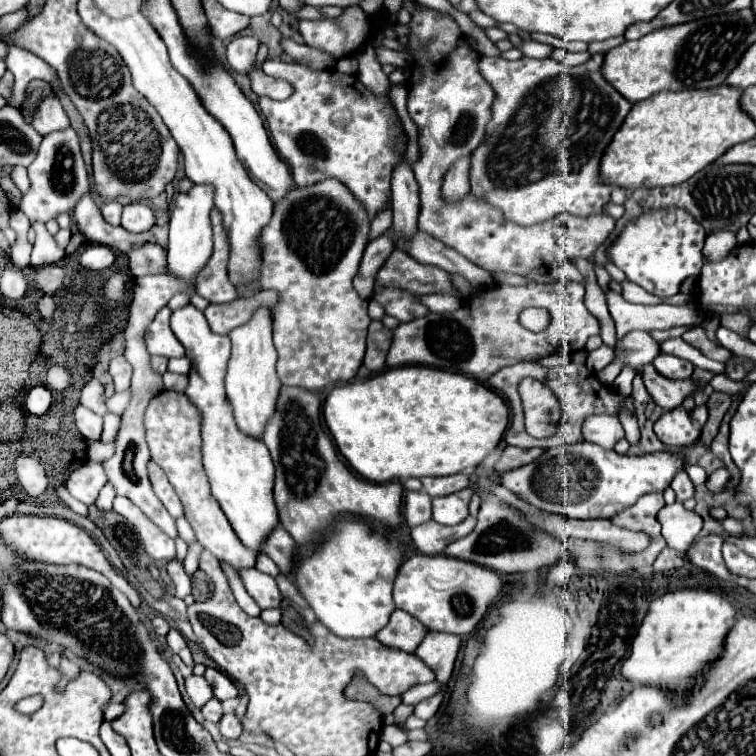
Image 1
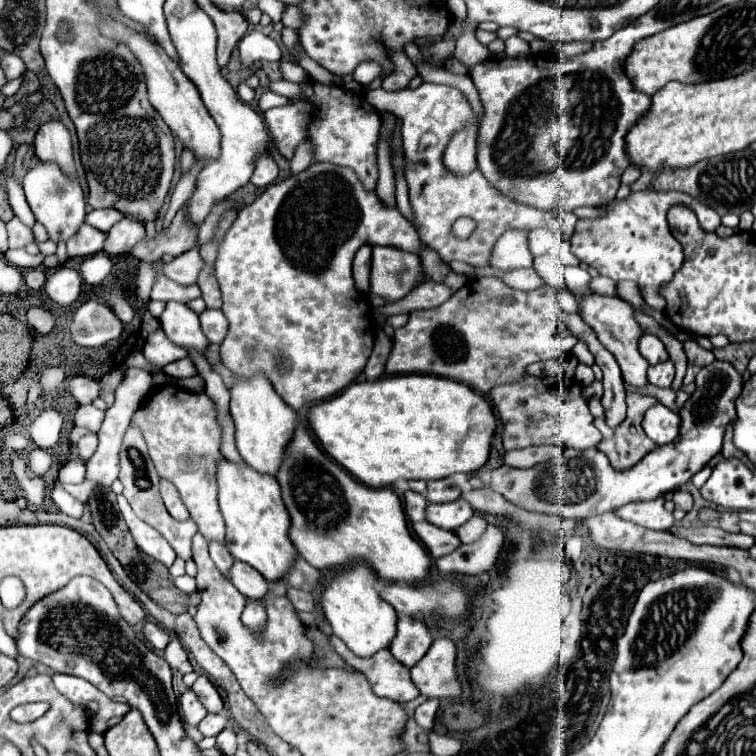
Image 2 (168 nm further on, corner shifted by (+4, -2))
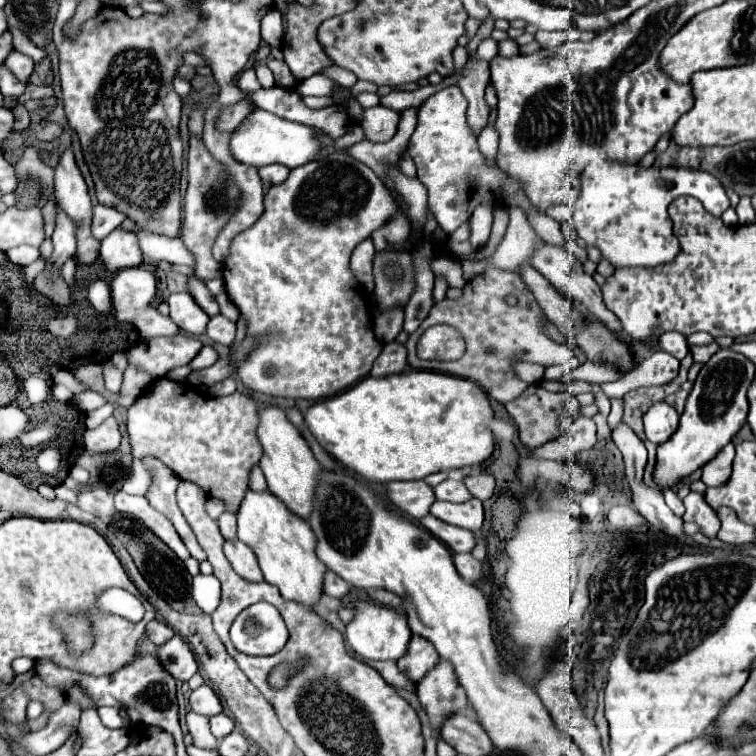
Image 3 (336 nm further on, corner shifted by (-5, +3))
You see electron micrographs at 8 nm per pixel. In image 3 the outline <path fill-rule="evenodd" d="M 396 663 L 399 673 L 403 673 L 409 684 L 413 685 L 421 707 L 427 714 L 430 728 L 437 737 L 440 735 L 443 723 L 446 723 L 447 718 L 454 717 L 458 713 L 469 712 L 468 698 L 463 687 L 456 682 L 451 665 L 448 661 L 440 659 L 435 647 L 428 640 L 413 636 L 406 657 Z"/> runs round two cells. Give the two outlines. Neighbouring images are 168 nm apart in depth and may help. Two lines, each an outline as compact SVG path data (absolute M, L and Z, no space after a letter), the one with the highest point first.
M413 636L406 657L396 663L399 673L403 673L409 684L416 688L423 681L423 677L426 677L430 670L434 670L435 666L438 666L439 661L439 654L428 640Z
M440 659L438 666L430 670L414 689L427 714L430 728L437 737L447 718L469 712L466 693L456 682L455 673L448 661Z

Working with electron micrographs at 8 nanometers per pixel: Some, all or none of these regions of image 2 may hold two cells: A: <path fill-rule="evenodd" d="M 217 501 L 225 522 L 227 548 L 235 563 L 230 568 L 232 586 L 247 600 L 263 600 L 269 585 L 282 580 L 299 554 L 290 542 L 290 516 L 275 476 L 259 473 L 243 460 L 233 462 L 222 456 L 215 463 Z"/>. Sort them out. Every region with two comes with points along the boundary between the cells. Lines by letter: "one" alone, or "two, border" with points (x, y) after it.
A: two, border (235, 560), (241, 560), (252, 566), (269, 584)

